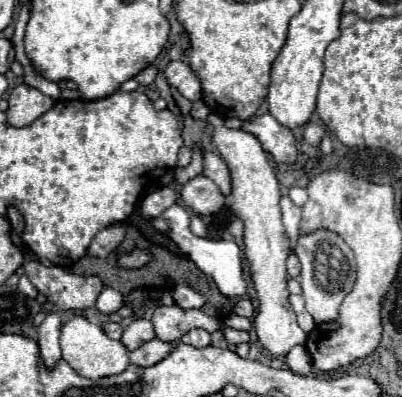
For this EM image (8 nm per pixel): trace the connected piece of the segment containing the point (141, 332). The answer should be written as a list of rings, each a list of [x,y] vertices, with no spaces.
[[[135,319],[135,321],[123,331],[121,341],[123,341],[123,345],[125,345],[129,351],[133,351],[133,349],[141,347],[143,343],[151,341],[153,337],[155,337],[155,331],[153,331],[151,321],[147,321],[147,319]]]

